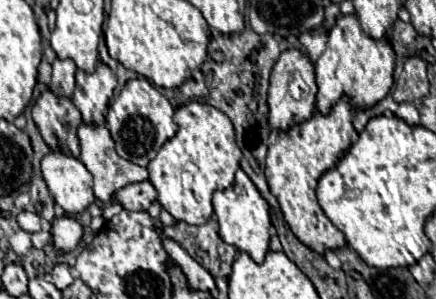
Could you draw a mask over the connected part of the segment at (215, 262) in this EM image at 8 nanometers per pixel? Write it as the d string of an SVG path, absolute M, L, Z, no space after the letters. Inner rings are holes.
M210 218L202 226L178 222L176 228L166 226L164 234L176 238L186 248L186 252L196 262L200 262L214 278L232 274L232 264L238 256L238 250L220 240L216 218Z

